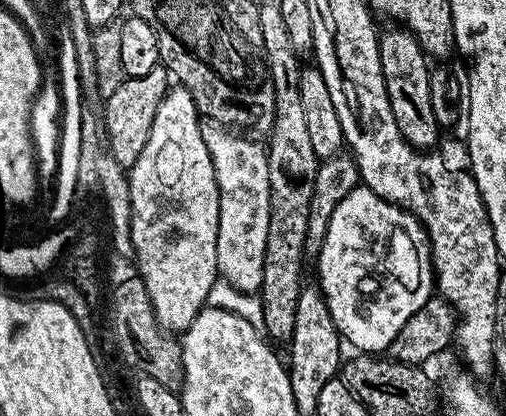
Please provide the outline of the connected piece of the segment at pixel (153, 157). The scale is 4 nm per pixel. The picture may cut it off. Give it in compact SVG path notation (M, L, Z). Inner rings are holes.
M171 87L156 110L148 142L140 150L140 158L128 169L131 202L131 240L134 247L133 259L138 260L137 275L142 277L152 302L152 310L158 325L170 334L181 334L207 307L209 291L214 281L219 279L216 262L216 238L220 198L218 183L208 154L208 146L202 137L200 113L188 89Z

